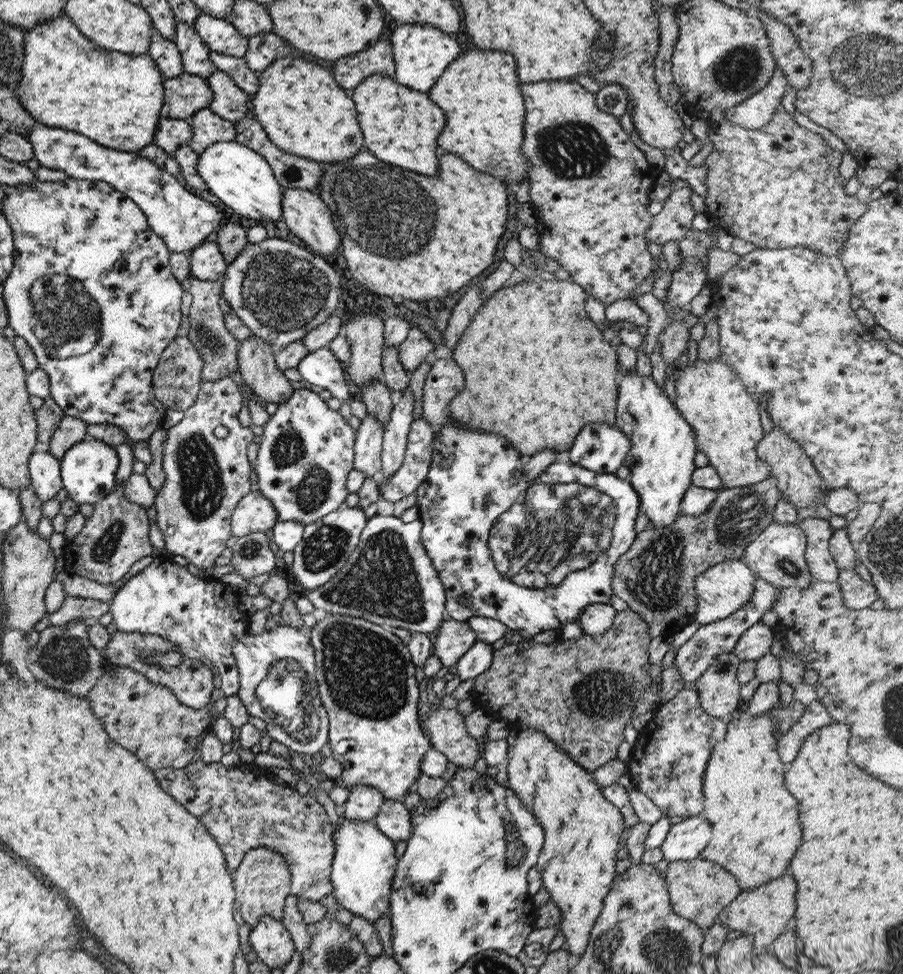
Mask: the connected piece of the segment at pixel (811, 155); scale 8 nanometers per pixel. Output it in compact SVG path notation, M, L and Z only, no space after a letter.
M777 110L771 120L762 127L749 130L731 122L715 122L715 126L707 131L709 142L713 147L713 151L707 154L707 158L703 162L702 166L707 168L705 174L704 186L707 188L706 196L704 197L705 214L714 218L714 220L721 220L721 228L731 234L733 237L741 238L747 242L754 244L756 248L762 249L774 249L774 248L787 248L794 246L802 246L809 250L821 253L822 255L836 256L841 250L845 239L847 238L847 232L851 229L851 226L860 218L863 211L866 209L867 200L863 203L855 199L853 195L847 195L843 191L843 183L841 182L837 167L841 161L841 153L831 150L827 146L826 142L822 140L819 135L805 129L804 127L798 126L793 122L792 116L785 114L781 110Z

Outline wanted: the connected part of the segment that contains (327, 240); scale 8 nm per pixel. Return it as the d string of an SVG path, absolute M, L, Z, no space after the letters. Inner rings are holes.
M283 187L281 199L282 224L287 230L293 232L306 246L306 248L321 256L331 256L335 250L339 252L340 238L335 230L335 223L331 220L331 215L325 203L318 197L316 192L311 192L295 187Z

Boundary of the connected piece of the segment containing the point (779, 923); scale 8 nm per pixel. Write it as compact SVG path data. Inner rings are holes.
M779 876L750 889L742 890L719 911L717 922L727 930L737 930L753 937L753 953L758 955L786 927L785 922L795 910L795 880L791 876Z

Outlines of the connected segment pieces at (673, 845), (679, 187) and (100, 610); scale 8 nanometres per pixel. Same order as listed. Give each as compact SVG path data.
M703 814L687 817L670 825L663 843L658 847L662 859L670 862L696 859L711 839L710 824Z
M672 179L672 189L663 201L661 211L651 218L649 229L645 231L646 241L659 245L669 240L681 240L692 229L694 212L689 203L691 190L685 180Z
M65 596L59 610L47 613L47 620L49 626L63 626L75 618L92 623L108 611L109 605L109 602L97 599Z

